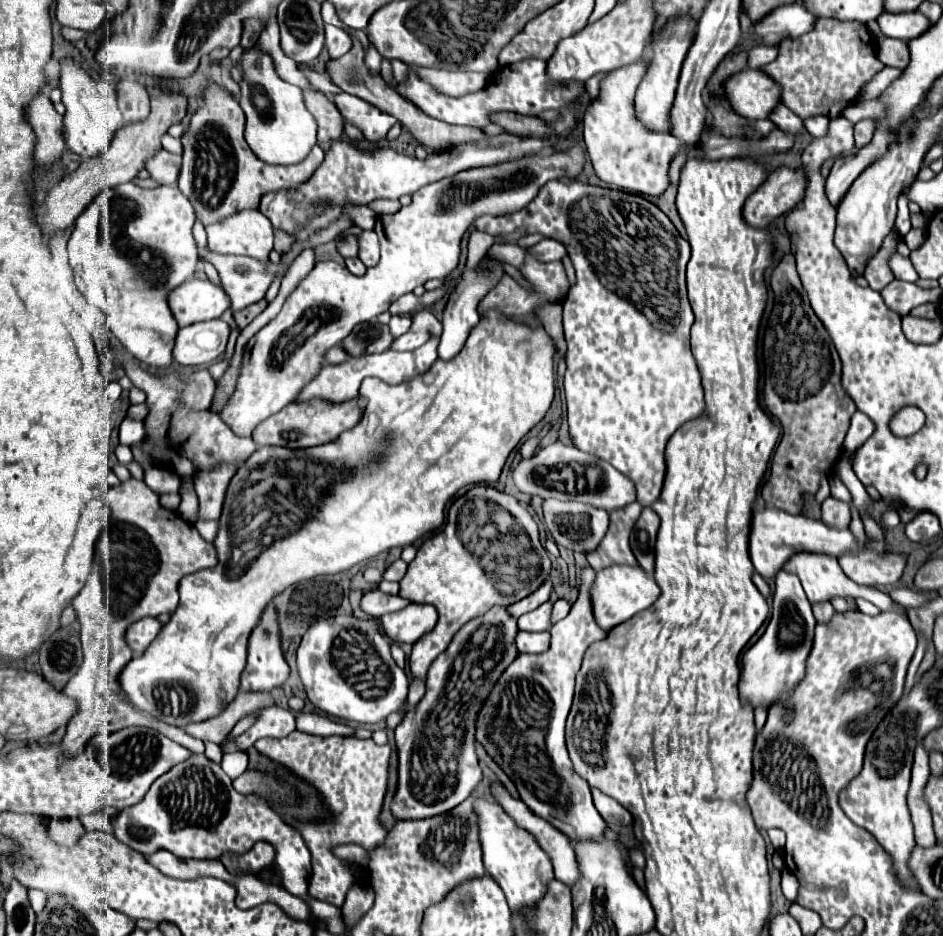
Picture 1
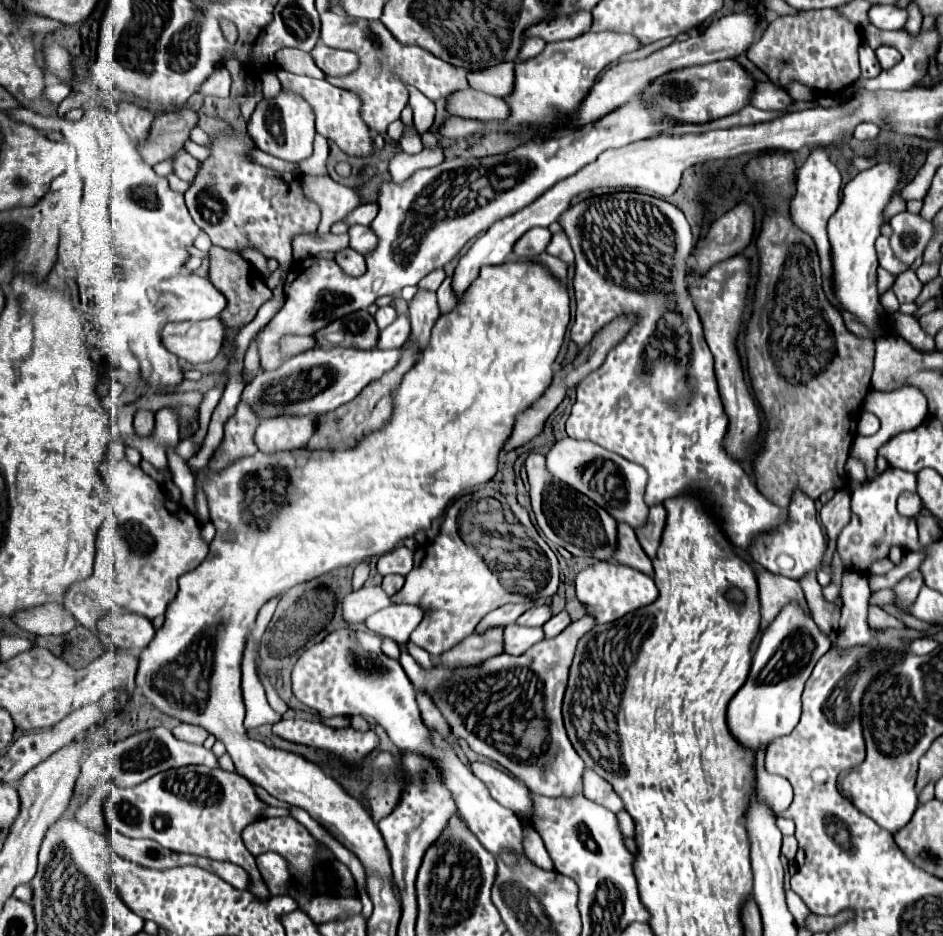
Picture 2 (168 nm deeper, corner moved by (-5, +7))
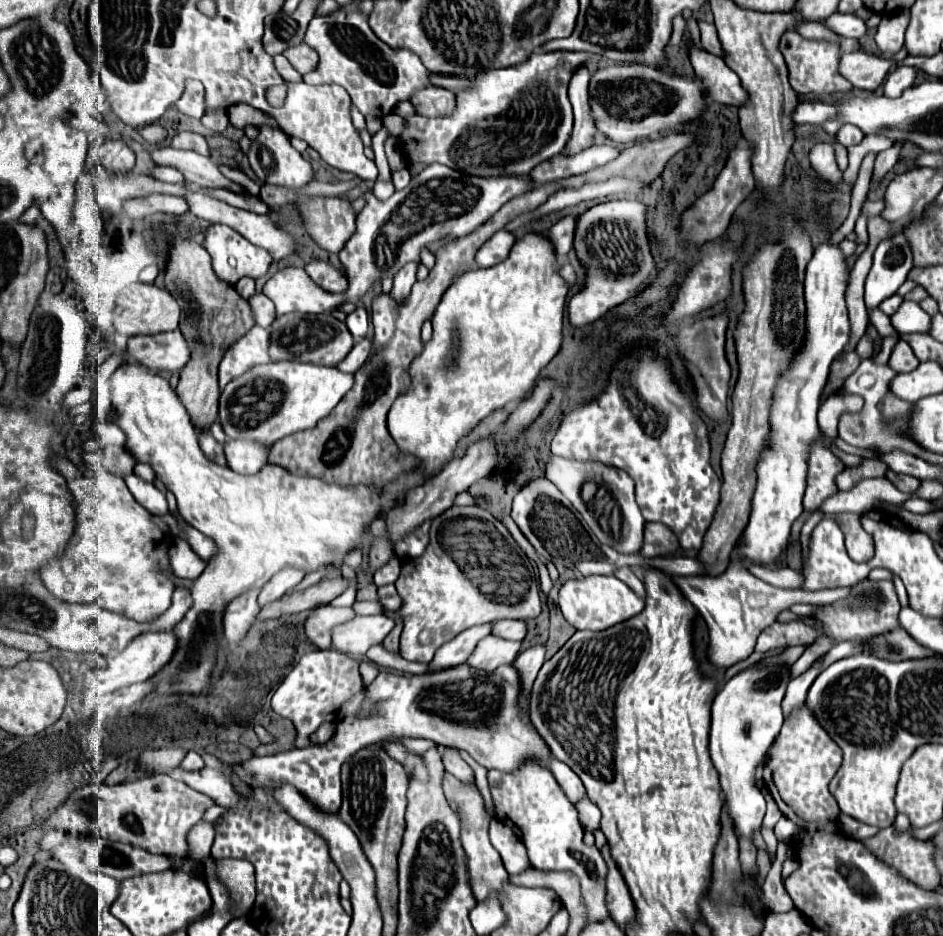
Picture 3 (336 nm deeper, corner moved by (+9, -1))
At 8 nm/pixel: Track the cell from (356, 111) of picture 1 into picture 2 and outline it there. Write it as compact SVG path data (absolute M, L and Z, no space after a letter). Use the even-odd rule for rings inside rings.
M324 12L320 14L320 18L322 18L322 36L320 36L322 42L330 48L350 50L360 60L358 68L350 74L352 78L326 78L326 80L334 86L350 88L362 98L362 120L368 124L370 130L378 134L386 132L388 124L400 118L400 112L404 110L408 100L408 86L416 86L432 102L444 100L448 98L448 94L468 88L466 80L468 70L456 68L432 56L428 50L422 50L420 46L400 44L380 20L340 16L334 12Z

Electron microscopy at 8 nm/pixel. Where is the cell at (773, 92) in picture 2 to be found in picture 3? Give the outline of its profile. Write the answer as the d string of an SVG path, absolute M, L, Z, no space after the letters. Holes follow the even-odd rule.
M692 48L690 50L690 62L696 70L696 76L706 86L706 92L712 100L736 106L740 108L744 102L748 102L748 94L740 84L740 78L736 72L732 72L726 62L710 52Z

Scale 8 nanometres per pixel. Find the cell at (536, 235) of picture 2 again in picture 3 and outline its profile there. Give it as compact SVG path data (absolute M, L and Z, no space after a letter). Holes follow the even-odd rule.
M498 230L476 254L476 264L480 268L490 268L494 264L500 264L502 260L508 258L510 248L514 246L516 236L512 236L506 230Z

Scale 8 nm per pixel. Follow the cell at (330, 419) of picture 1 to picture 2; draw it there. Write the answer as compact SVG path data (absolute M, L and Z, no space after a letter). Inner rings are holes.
M280 416L280 418L266 418L258 424L254 442L260 452L276 454L284 450L304 448L314 432L316 416Z

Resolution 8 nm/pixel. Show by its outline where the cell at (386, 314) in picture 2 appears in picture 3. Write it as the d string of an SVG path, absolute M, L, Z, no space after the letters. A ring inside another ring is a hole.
M358 304L358 308L352 314L348 314L346 326L348 326L350 334L356 340L360 340L360 338L366 336L366 332L368 332L368 314L366 314L366 308L362 304Z

